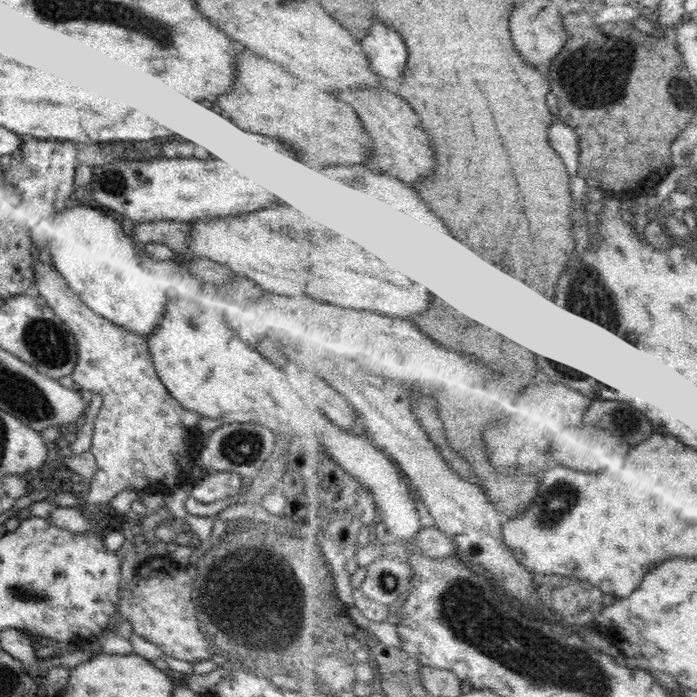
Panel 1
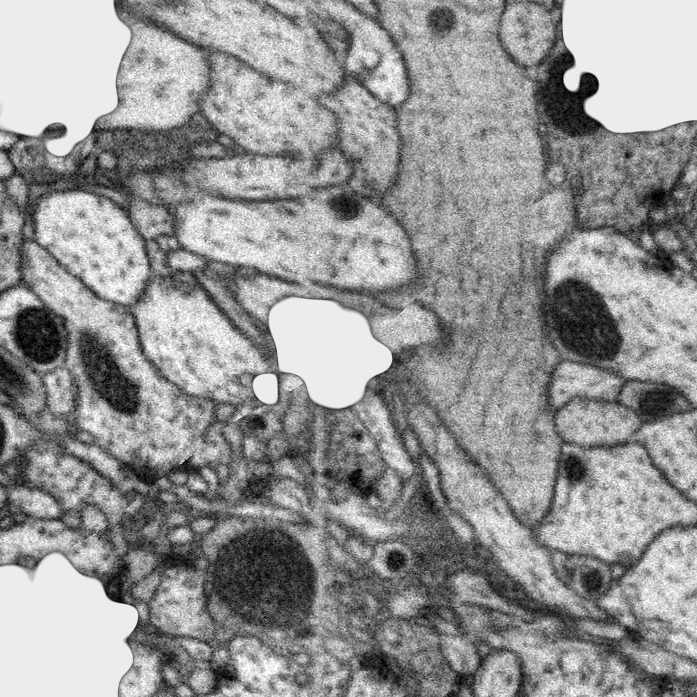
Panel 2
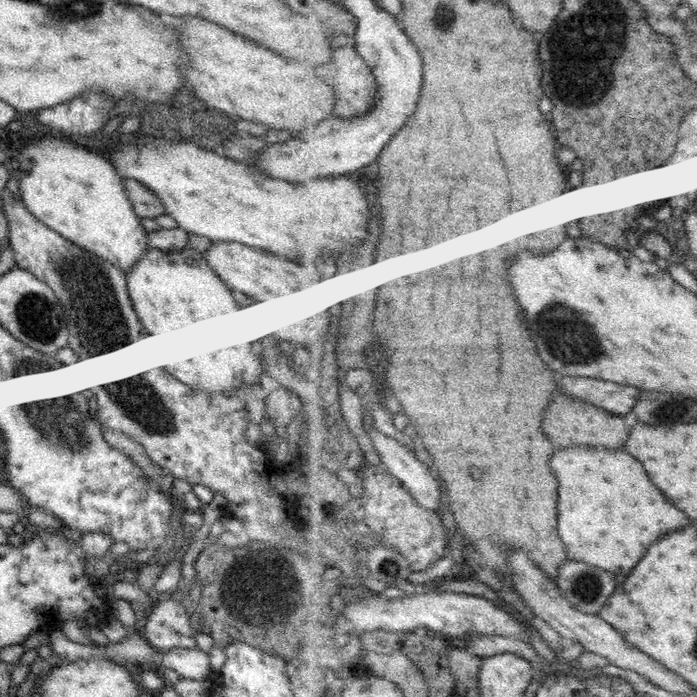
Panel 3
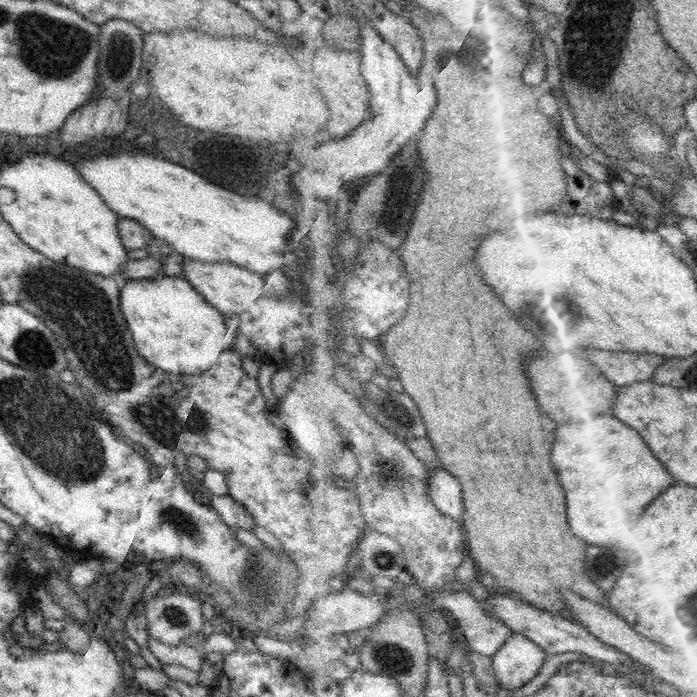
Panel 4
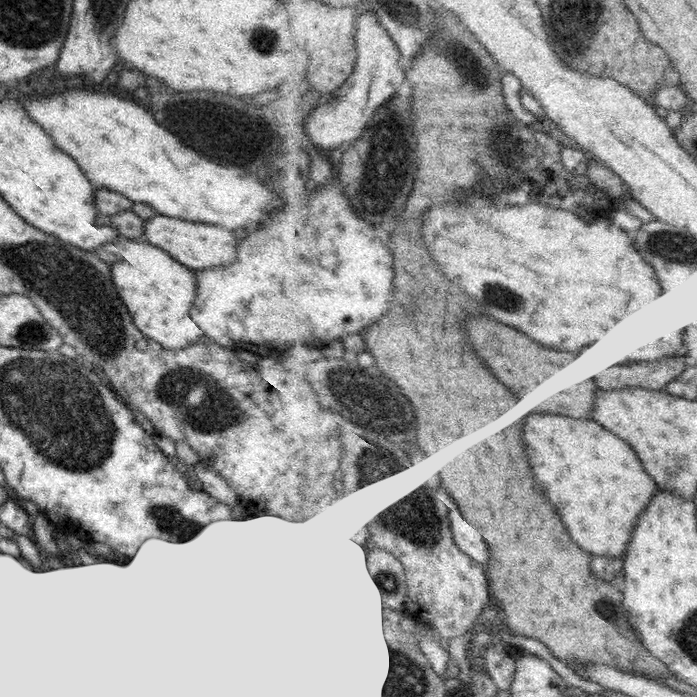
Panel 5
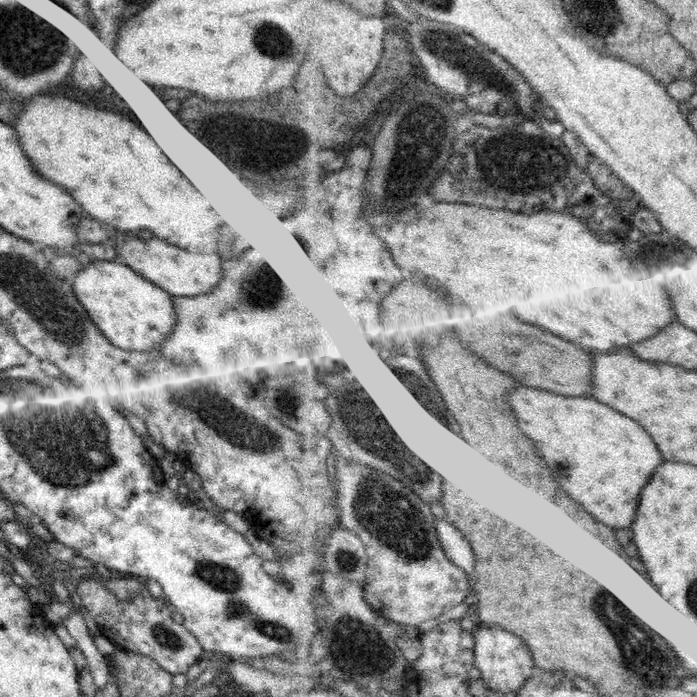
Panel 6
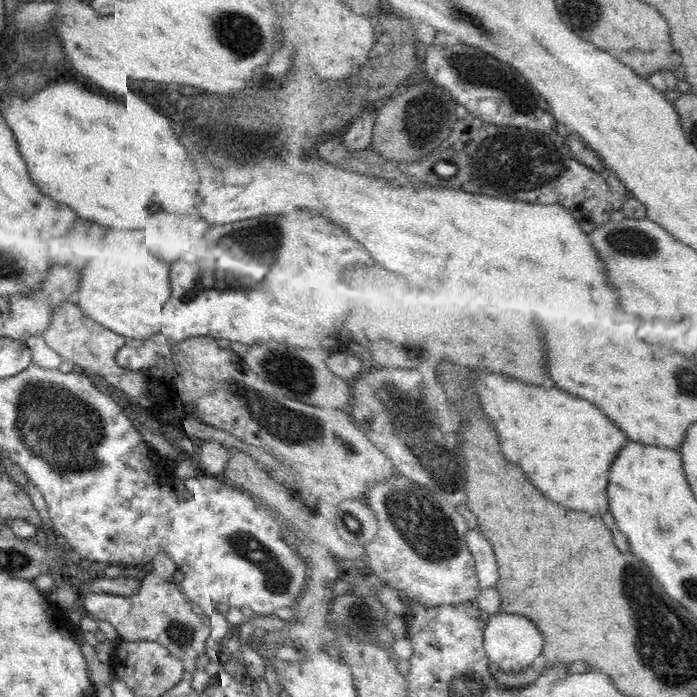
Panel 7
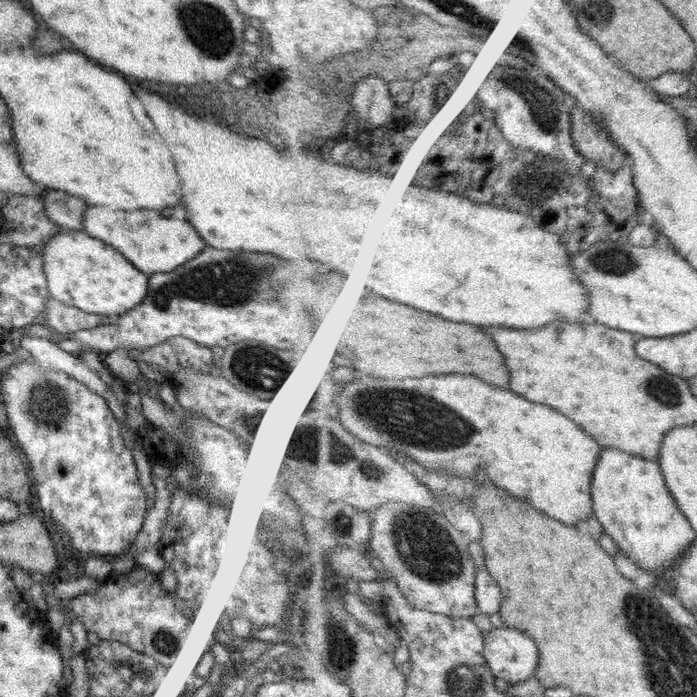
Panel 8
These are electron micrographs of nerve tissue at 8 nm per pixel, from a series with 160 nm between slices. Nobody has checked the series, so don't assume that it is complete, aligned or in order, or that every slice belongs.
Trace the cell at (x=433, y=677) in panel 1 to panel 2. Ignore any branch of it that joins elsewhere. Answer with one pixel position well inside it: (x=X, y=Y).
(x=462, y=652)

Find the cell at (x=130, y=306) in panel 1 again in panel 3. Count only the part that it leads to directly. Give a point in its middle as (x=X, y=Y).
(x=76, y=193)

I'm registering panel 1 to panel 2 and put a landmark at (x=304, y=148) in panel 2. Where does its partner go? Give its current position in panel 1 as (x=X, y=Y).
(x=313, y=127)

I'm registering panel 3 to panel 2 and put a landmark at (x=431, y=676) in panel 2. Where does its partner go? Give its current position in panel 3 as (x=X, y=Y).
(x=425, y=685)

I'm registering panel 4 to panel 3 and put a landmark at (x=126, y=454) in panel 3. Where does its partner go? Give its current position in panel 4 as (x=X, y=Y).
(x=120, y=458)

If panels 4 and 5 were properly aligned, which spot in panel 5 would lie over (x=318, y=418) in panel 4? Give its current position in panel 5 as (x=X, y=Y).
(x=313, y=419)

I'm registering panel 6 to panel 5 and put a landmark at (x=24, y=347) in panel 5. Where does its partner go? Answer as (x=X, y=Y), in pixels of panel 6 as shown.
(x=5, y=364)

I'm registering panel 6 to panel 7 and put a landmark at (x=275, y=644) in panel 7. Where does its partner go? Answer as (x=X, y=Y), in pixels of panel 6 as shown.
(x=266, y=685)

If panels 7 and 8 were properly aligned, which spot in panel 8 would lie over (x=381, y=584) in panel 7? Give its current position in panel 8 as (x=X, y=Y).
(x=381, y=597)

